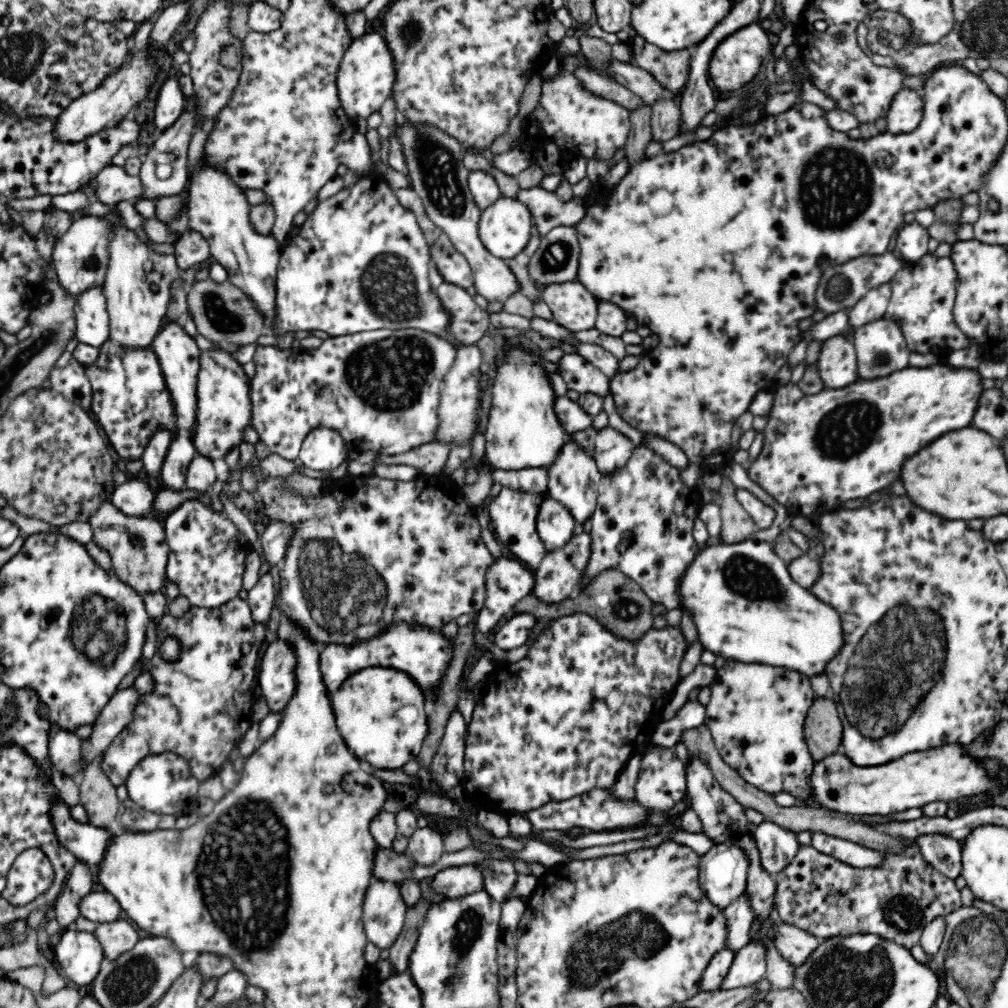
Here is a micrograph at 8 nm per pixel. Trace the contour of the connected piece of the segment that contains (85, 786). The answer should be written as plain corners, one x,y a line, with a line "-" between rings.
95,758
83,772
79,785
80,804
86,809
87,824
108,827
116,818
122,802
116,797
116,787
104,775
101,758

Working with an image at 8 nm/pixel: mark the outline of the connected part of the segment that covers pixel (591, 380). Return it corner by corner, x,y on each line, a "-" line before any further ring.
564,352
554,364
557,372
564,379
566,388
576,390
579,395
596,394
603,402
604,398
610,394
609,376
578,353

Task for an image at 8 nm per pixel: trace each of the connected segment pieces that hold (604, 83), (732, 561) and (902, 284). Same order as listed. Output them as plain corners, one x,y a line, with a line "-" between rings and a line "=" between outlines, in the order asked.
576,66
573,74
582,89
586,89
586,91
598,98
610,99
620,104
620,106
625,106
627,109
634,108
634,106
642,106
643,104
642,99
632,93
630,89
616,81
604,79
592,70
584,70
584,68
=
732,462
729,474
731,482
738,490
748,490
774,507
777,512
776,518
770,528
756,528
752,536
743,542
702,547
698,560
690,565
681,578
679,593
683,602
680,608
693,614
693,621
698,629
697,637
705,646
705,650
712,650
717,656
723,656
725,659
787,668
812,678
825,672
826,664
829,664
844,646
845,636
840,613
833,606
814,596
810,590
800,586
791,577
788,563
776,555
774,542
780,533
790,527
793,519
790,513
750,480
747,470
742,465
=
926,254
899,270
889,282
892,294
887,314
902,331
909,350
922,354
935,354
945,359
954,350
968,348
972,341
964,335
955,323
953,306
956,298
958,273
950,257

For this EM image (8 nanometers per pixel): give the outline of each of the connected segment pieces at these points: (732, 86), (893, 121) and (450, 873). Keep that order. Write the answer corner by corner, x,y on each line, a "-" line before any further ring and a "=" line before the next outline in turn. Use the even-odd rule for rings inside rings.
750,24
728,35
724,42
716,48
714,58
710,62
710,80
712,80
712,84
716,84
716,88
722,90
722,92
740,90
742,88
740,84
752,82
754,76
760,72
760,66
766,60
764,54
771,56
768,35
761,26
-
758,50
764,50
764,52
758,52
=
901,87
885,116
888,132
908,134
916,130
923,117
923,104
923,97
916,89
=
458,865
457,867
448,867
435,874
431,883
431,888
435,893
443,894
447,899
461,898
463,895
476,894
478,891
484,891
483,869
478,865

